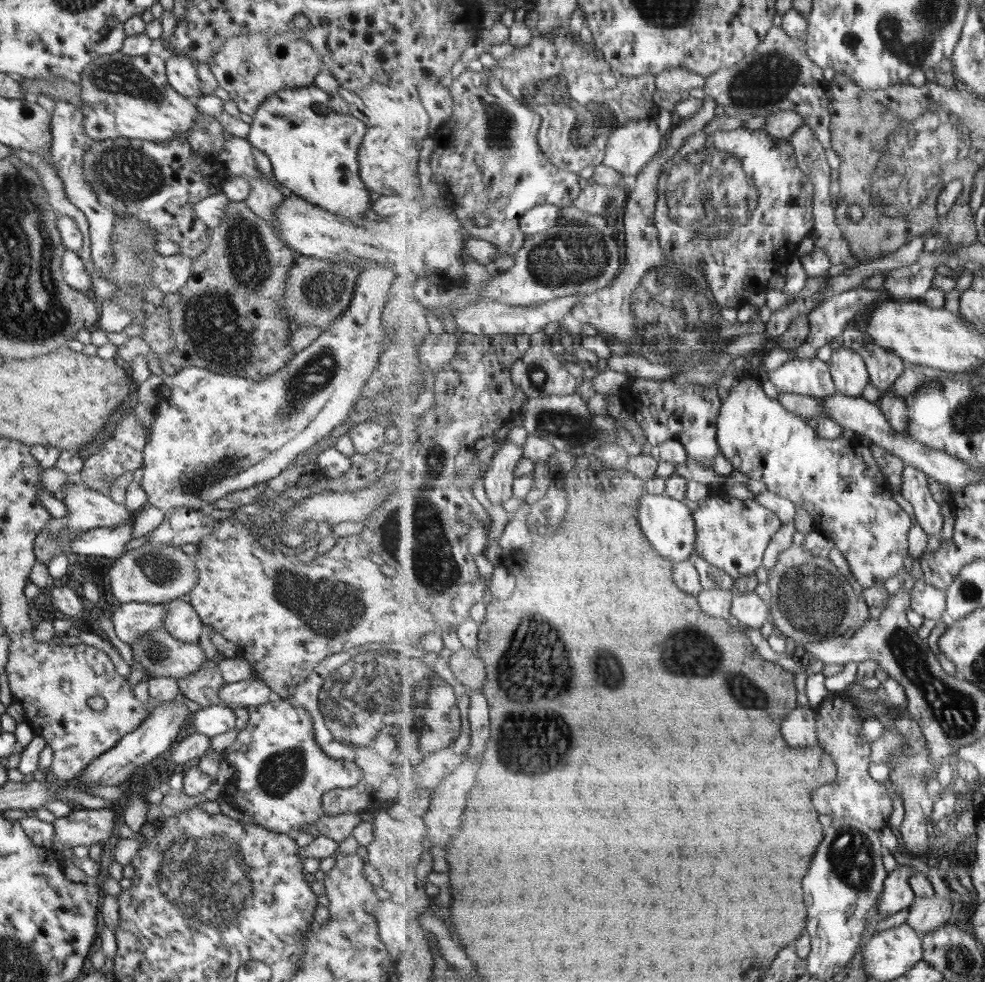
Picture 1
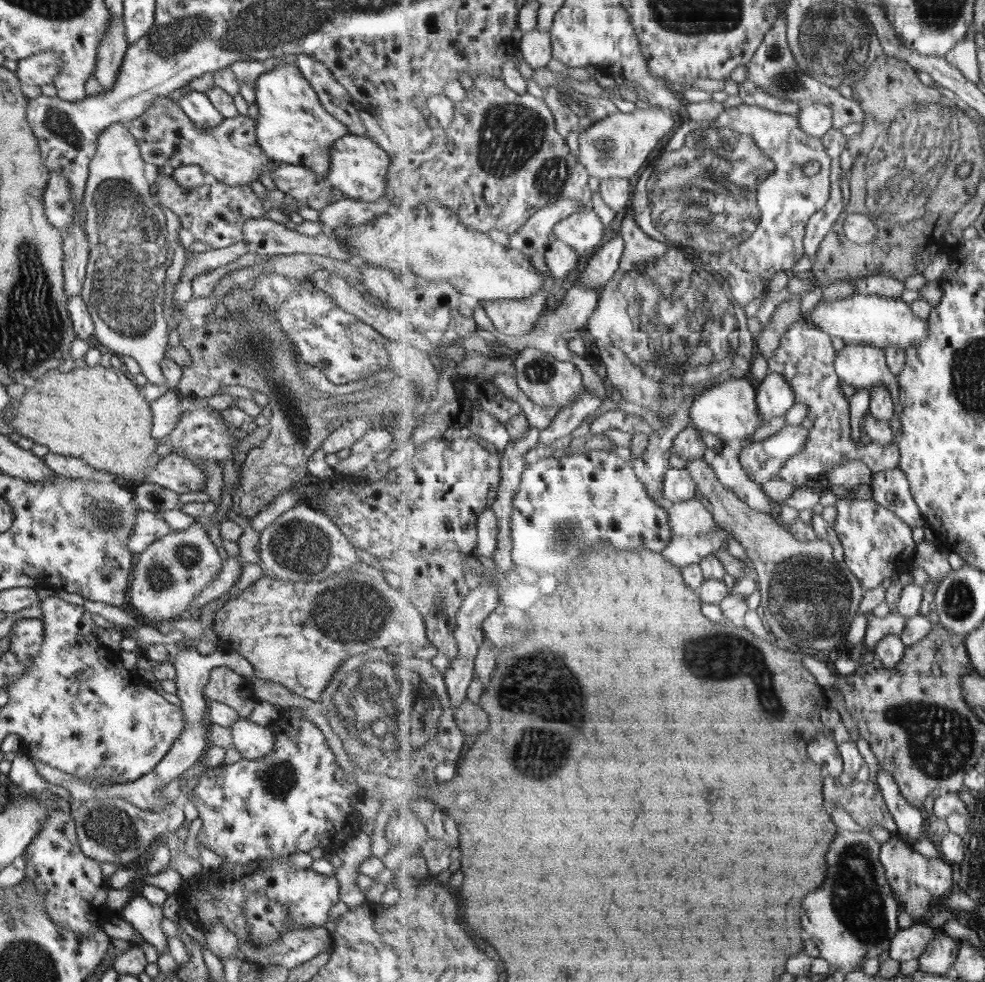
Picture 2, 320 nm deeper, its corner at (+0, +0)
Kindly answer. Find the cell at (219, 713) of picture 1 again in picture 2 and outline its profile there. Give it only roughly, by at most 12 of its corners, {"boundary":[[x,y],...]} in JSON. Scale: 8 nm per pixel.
{"boundary":[[247,718],[229,726],[232,748],[242,758],[273,750],[269,727]]}

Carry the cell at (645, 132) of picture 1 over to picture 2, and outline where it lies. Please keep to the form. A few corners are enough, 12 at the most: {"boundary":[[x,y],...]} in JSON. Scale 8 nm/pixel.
{"boundary":[[664,110],[619,112],[579,135],[590,176],[627,178],[675,130]]}

